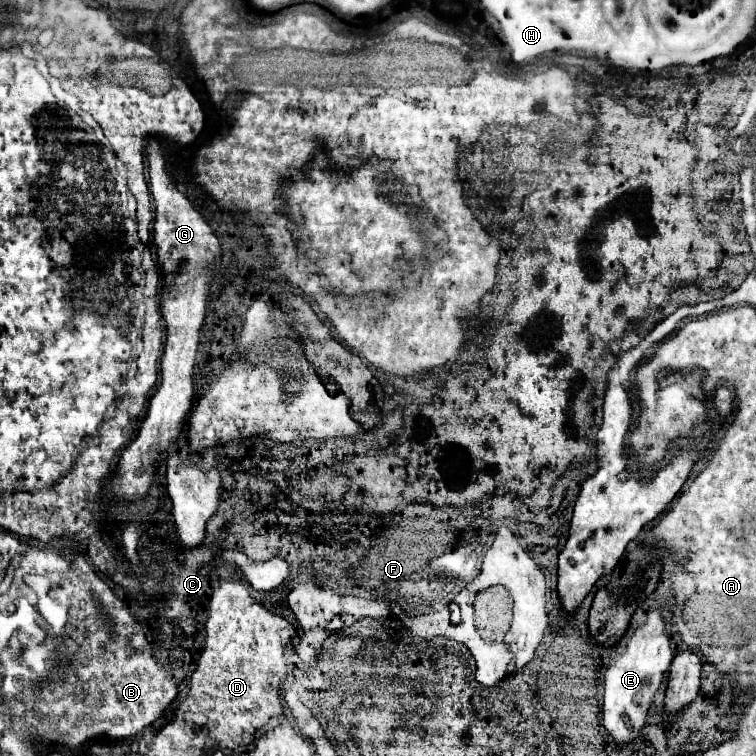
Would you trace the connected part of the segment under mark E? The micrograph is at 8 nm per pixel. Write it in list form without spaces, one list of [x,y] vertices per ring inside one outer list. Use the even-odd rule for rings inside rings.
[[[655,606],[647,620],[633,630],[625,652],[605,672],[605,702],[603,702],[603,726],[617,746],[631,744],[647,722],[655,692],[661,688],[665,672],[673,660],[669,636],[665,632],[665,620],[659,606]]]

